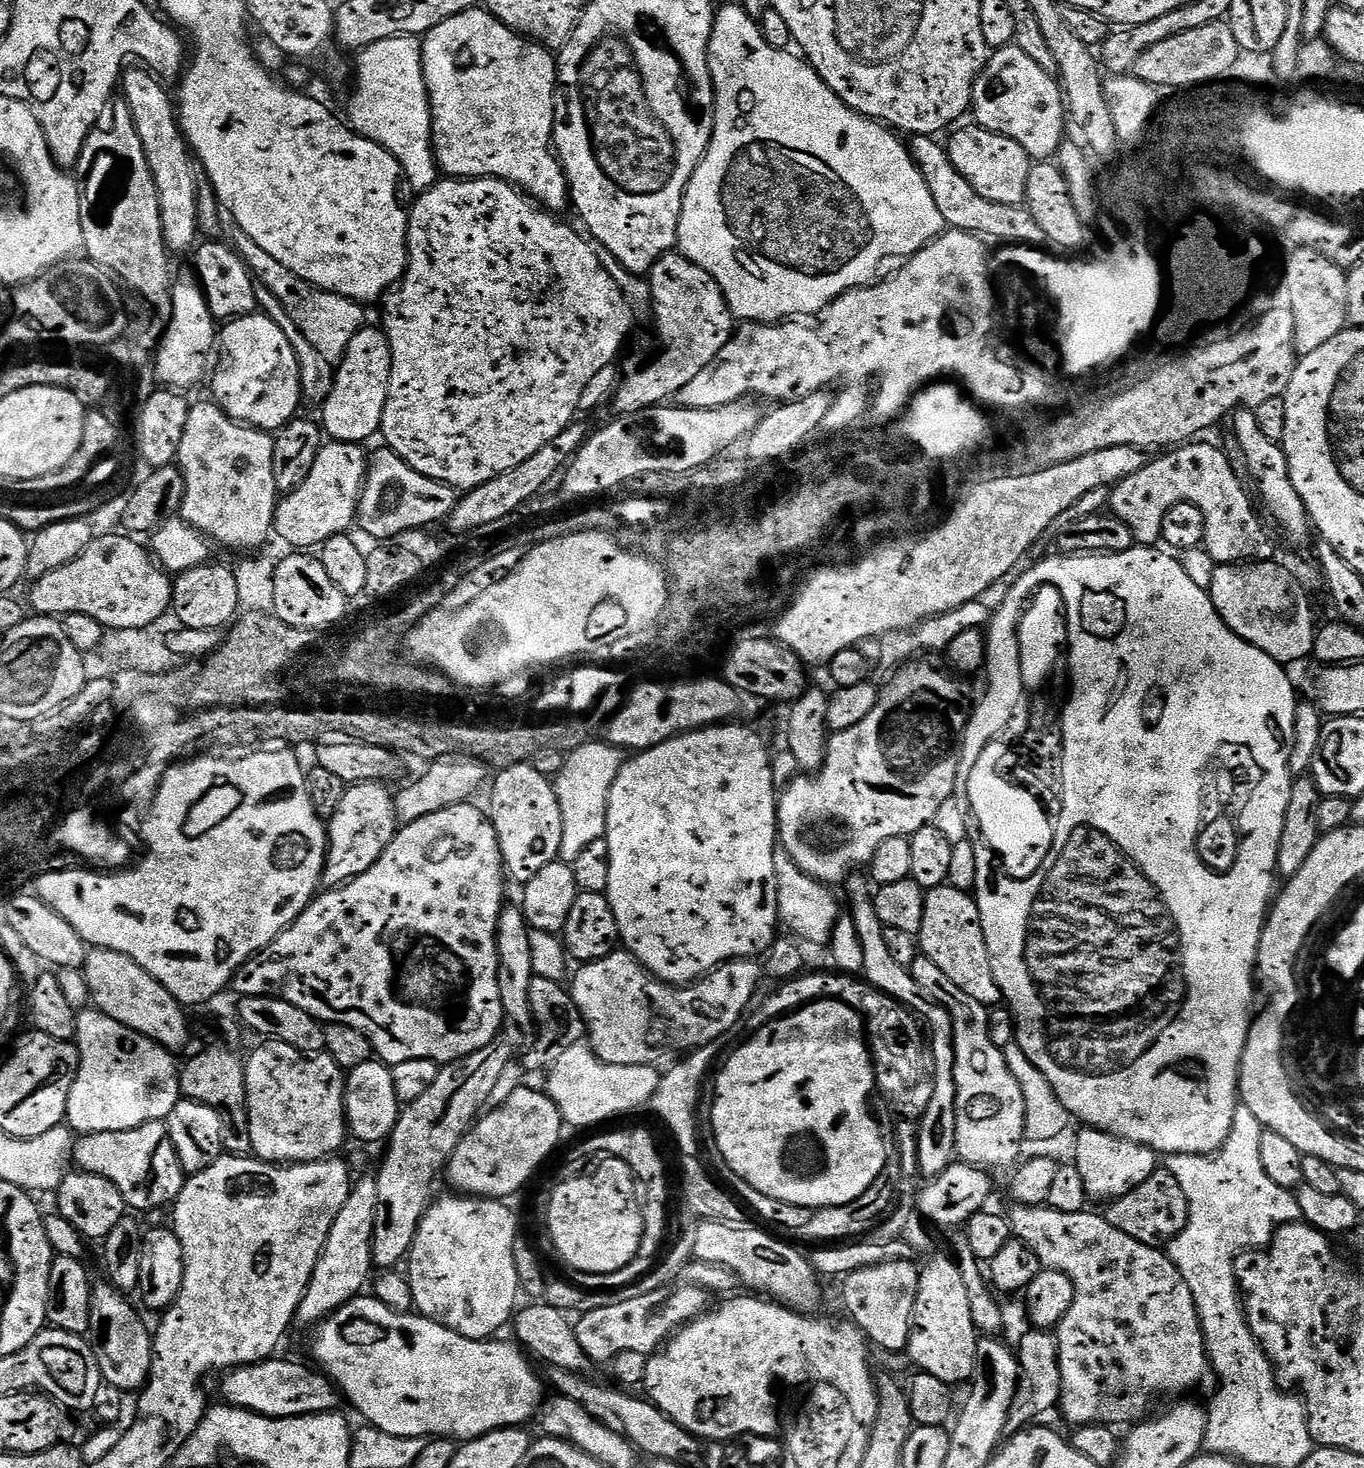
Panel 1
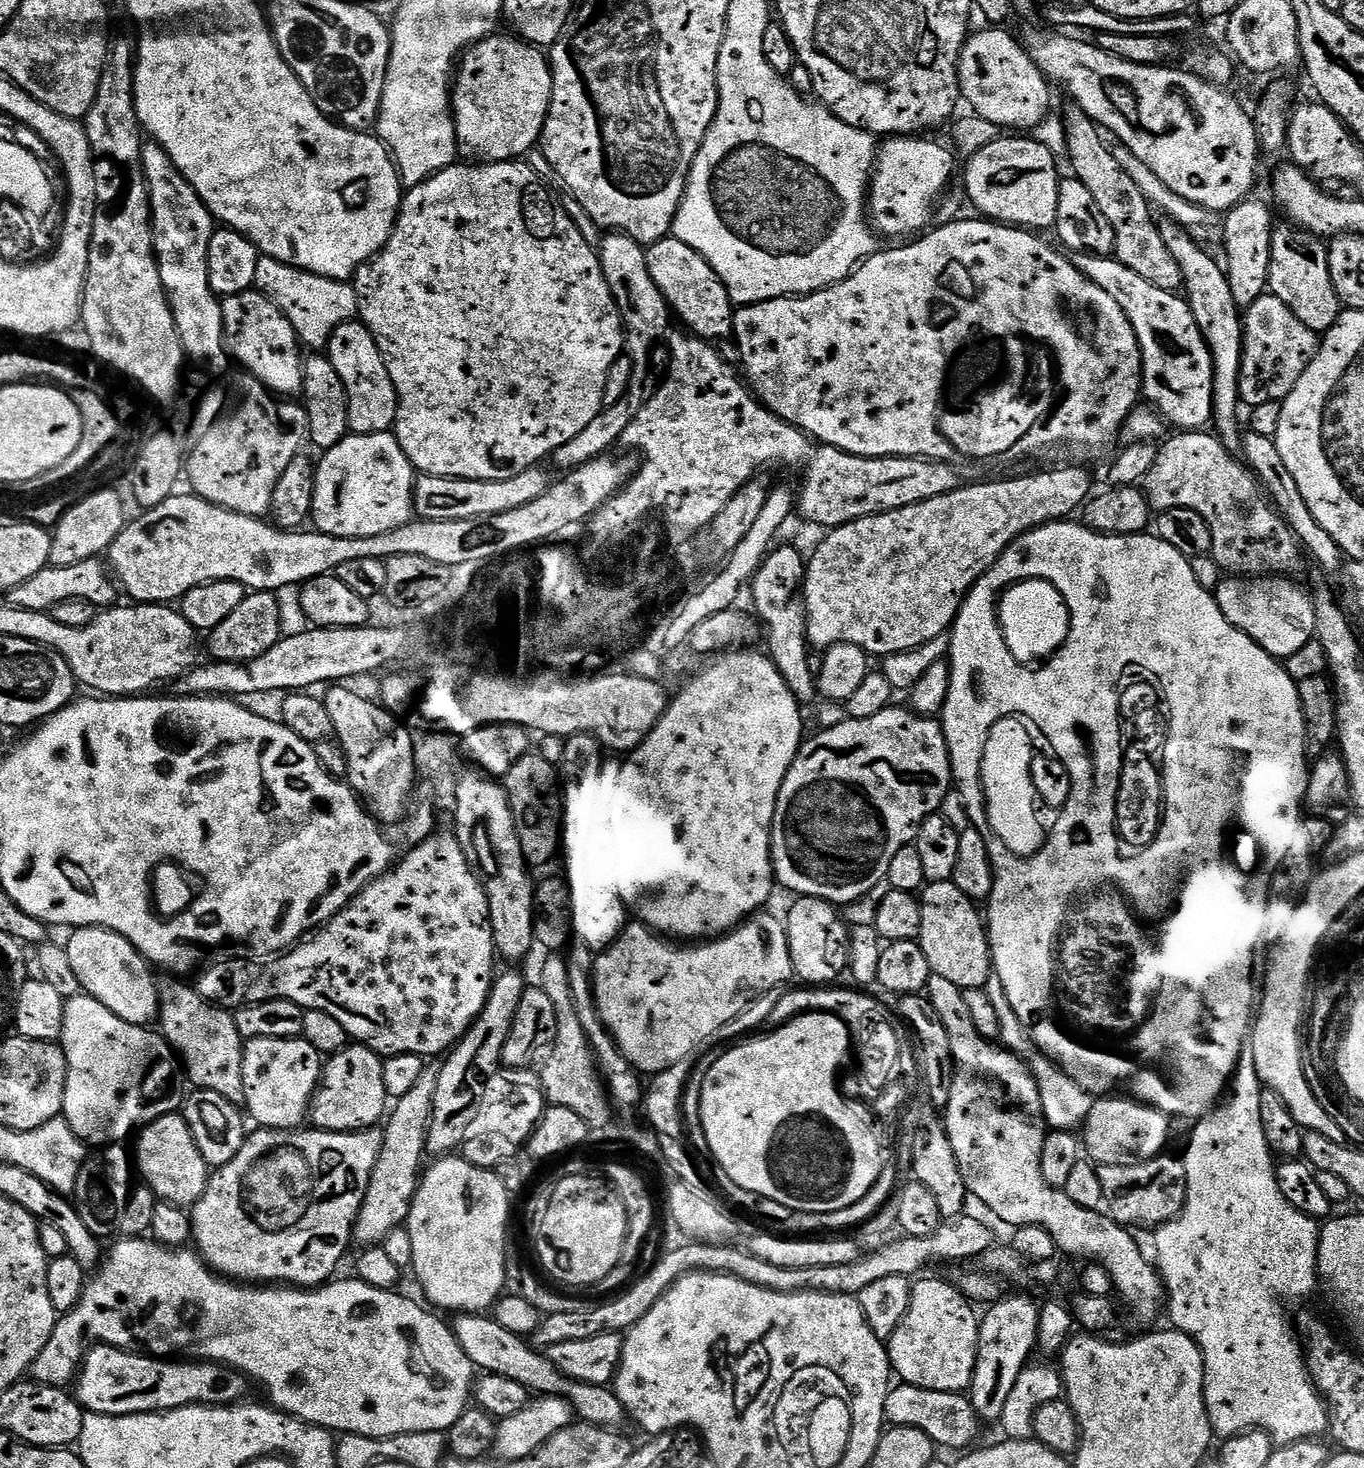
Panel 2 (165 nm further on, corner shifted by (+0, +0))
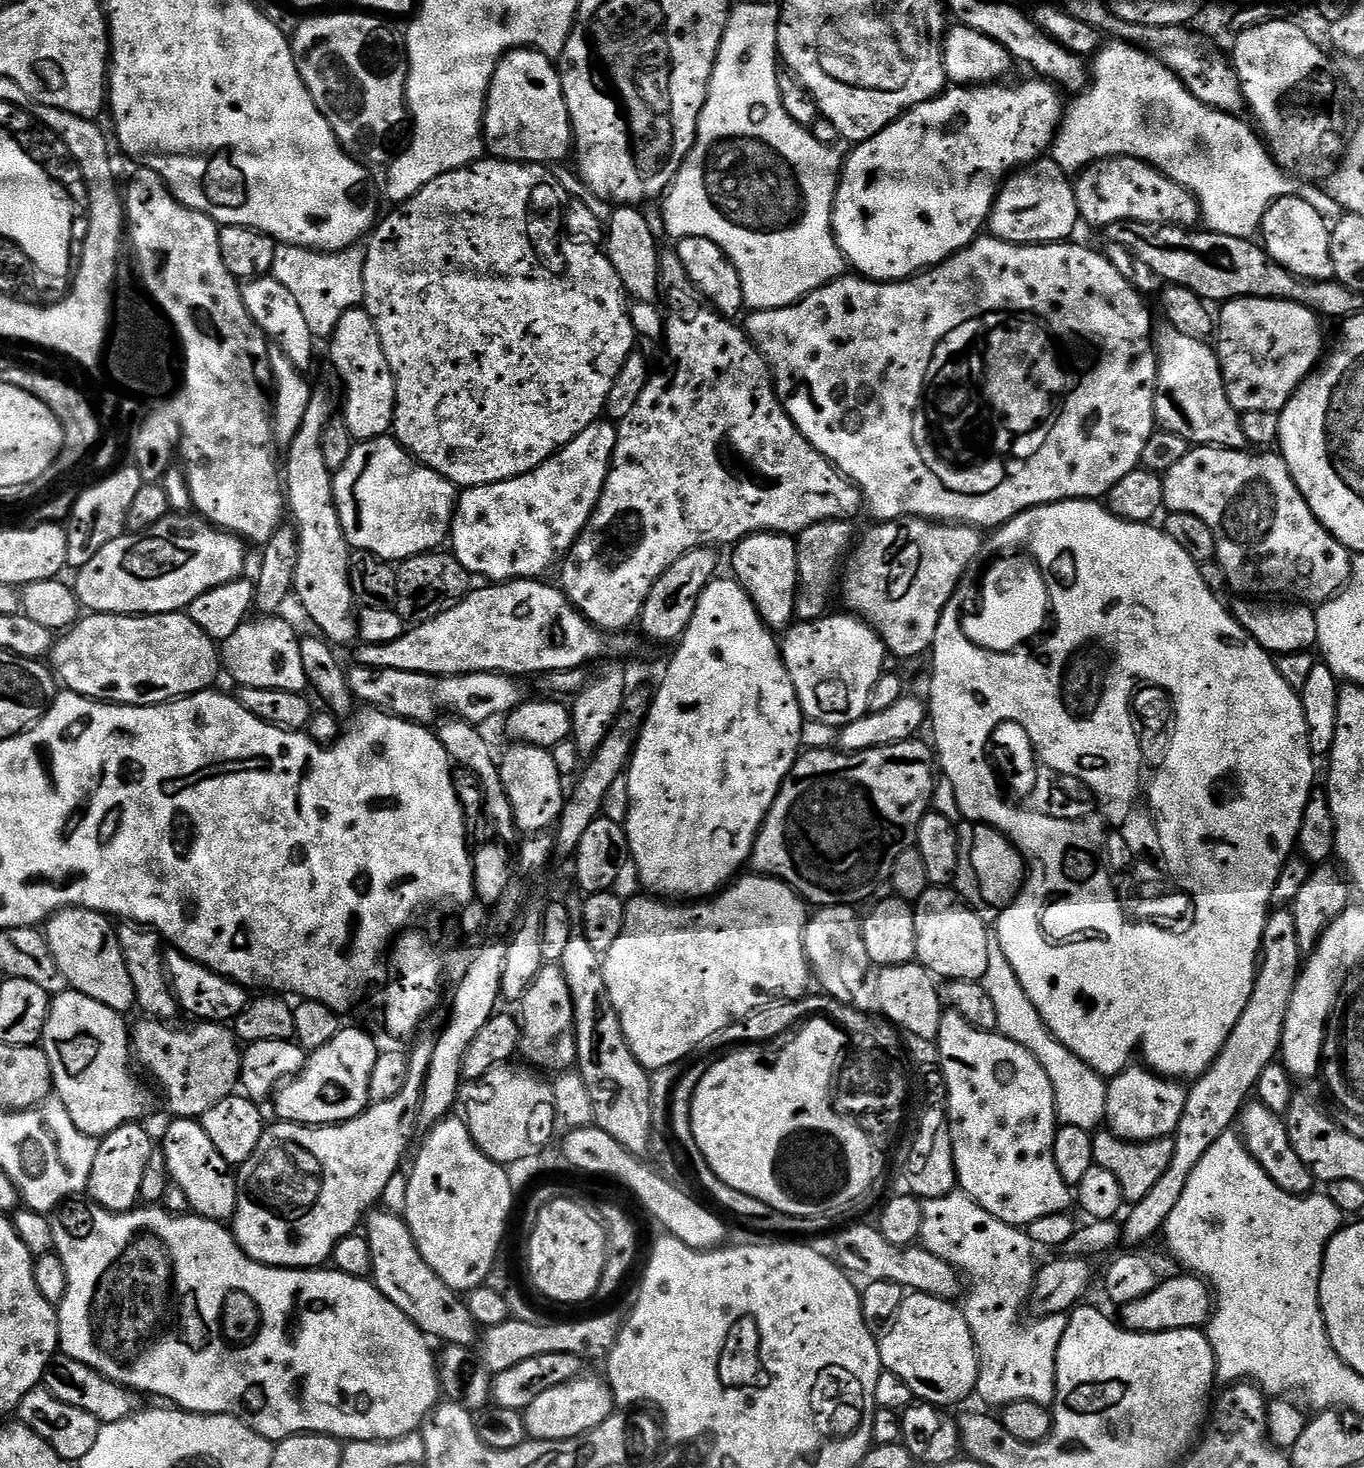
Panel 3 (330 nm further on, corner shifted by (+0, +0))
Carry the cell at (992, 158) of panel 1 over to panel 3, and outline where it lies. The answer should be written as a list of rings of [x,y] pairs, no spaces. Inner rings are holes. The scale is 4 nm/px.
[[[1041,158],[1031,166],[1025,166],[1012,173],[1000,186],[996,200],[992,204],[992,212],[988,216],[987,231],[999,240],[1011,244],[1059,244],[1067,241],[1068,236],[1075,230],[1076,224],[1081,223],[1076,190],[1069,173],[1063,172],[1050,158]]]

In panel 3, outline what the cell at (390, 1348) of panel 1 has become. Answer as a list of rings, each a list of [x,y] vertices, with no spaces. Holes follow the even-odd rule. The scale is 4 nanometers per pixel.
[[[72,1198],[67,1201],[51,1217],[52,1233],[54,1234],[54,1251],[59,1256],[62,1266],[66,1266],[66,1278],[68,1285],[66,1286],[66,1294],[64,1295],[64,1303],[59,1305],[58,1319],[60,1321],[60,1347],[59,1351],[63,1355],[74,1358],[78,1362],[82,1362],[86,1366],[90,1366],[94,1371],[101,1372],[106,1378],[110,1378],[114,1382],[118,1382],[122,1386],[132,1388],[141,1394],[147,1394],[149,1397],[161,1396],[161,1401],[167,1402],[169,1405],[175,1406],[185,1412],[205,1412],[210,1414],[227,1414],[230,1416],[239,1416],[257,1432],[258,1435],[264,1436],[267,1440],[279,1442],[290,1438],[291,1436],[299,1436],[306,1432],[318,1432],[322,1436],[335,1436],[341,1442],[349,1442],[353,1440],[378,1440],[378,1441],[394,1441],[402,1439],[406,1435],[415,1433],[417,1429],[423,1425],[424,1421],[432,1415],[434,1409],[441,1403],[442,1389],[440,1386],[440,1374],[438,1371],[438,1356],[430,1345],[429,1337],[425,1336],[420,1327],[410,1318],[406,1318],[406,1314],[402,1314],[402,1310],[398,1310],[398,1306],[394,1306],[394,1302],[387,1300],[385,1296],[377,1290],[375,1283],[371,1279],[362,1276],[351,1276],[350,1274],[342,1274],[335,1270],[325,1270],[323,1267],[318,1268],[272,1268],[269,1264],[260,1264],[256,1260],[244,1253],[240,1248],[235,1236],[221,1221],[207,1220],[205,1216],[197,1216],[195,1214],[177,1214],[169,1212],[163,1206],[137,1206],[130,1212],[111,1212],[102,1207],[101,1204],[93,1202],[88,1198]]]

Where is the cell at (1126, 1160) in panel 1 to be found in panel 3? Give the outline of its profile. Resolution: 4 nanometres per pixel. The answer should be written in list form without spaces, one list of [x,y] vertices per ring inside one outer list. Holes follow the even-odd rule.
[[[1129,1066],[1107,1081],[1106,1124],[1123,1140],[1157,1140],[1172,1136],[1186,1106],[1188,1088],[1183,1083],[1165,1078],[1147,1067]]]

